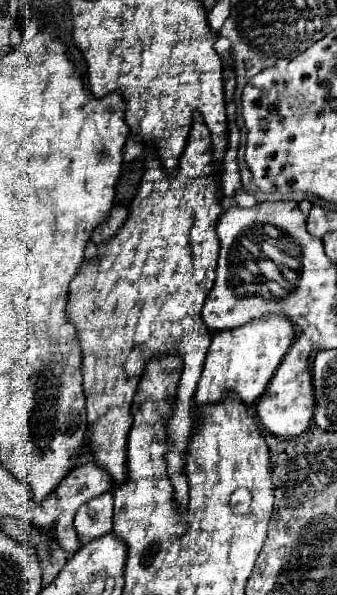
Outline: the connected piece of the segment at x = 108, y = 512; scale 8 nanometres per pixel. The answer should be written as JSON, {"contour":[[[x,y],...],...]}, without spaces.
{"contour":[[[105,492],[103,496],[91,498],[77,510],[75,530],[81,540],[81,546],[109,534],[113,528],[113,494]]]}

